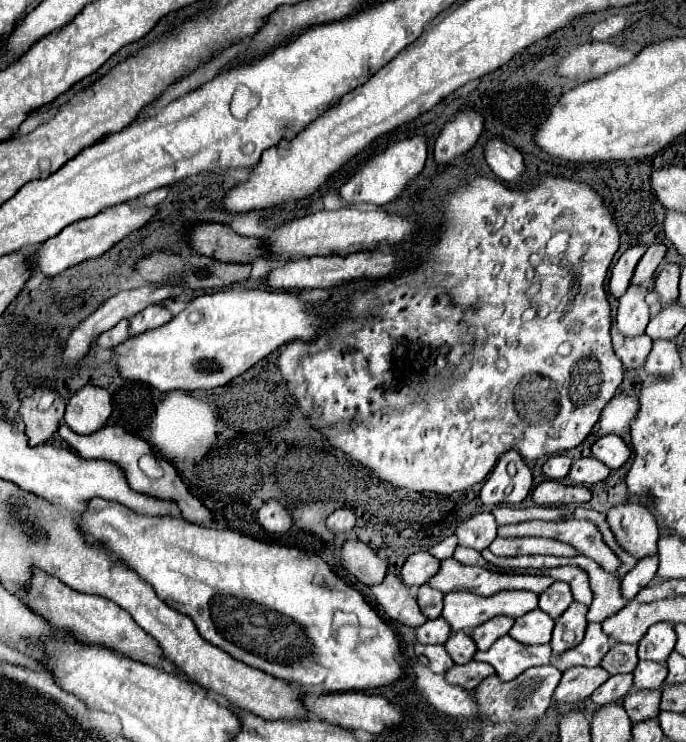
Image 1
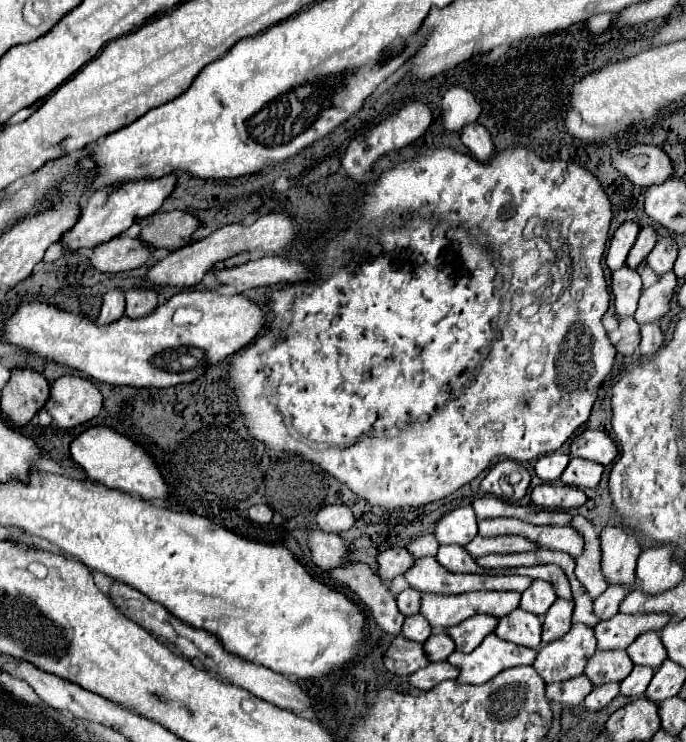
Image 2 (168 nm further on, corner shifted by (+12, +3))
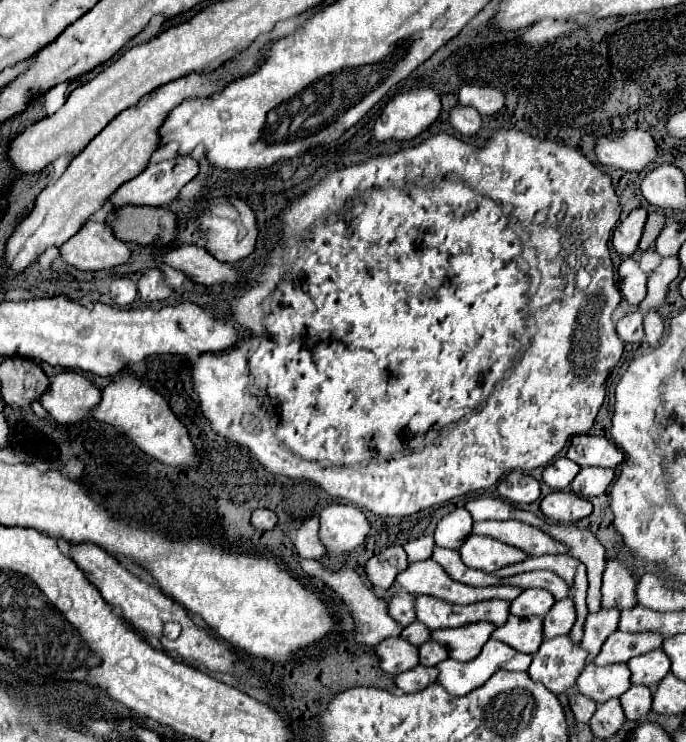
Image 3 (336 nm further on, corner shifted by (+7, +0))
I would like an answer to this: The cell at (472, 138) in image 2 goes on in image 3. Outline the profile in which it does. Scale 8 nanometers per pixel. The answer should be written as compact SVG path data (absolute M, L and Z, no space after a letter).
M457 104L457 106L451 108L449 122L463 136L473 136L481 128L481 116L479 116L479 112L473 110L471 106L467 108L467 106L461 106L461 104Z

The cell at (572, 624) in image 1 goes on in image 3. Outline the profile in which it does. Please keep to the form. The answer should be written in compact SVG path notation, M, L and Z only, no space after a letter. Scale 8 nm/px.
M571 598L557 600L543 618L543 636L555 638L555 636L569 634L569 630L573 628L573 622L575 622L573 600Z

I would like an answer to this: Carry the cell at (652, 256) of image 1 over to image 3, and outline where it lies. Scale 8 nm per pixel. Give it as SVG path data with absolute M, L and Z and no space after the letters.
M651 210L649 212L649 218L647 218L647 224L643 228L643 236L641 236L641 242L639 242L639 250L647 250L653 246L653 242L657 240L661 228L665 226L665 212L663 210Z

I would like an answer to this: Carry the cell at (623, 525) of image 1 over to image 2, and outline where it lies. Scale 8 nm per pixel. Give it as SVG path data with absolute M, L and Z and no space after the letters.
M606 525L602 539L602 571L608 583L624 583L634 589L634 569L640 555L640 543L630 529Z

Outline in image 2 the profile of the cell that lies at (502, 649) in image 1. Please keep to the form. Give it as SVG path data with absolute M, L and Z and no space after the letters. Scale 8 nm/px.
M490 633L472 653L454 651L448 657L448 663L460 667L458 681L482 685L492 677L496 677L498 673L502 673L504 669L518 665L532 665L536 655L538 649L512 645L510 641L504 641L494 633Z

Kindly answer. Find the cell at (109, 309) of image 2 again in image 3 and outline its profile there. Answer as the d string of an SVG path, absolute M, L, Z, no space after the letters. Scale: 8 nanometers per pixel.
M115 278L111 282L111 298L117 306L127 306L137 296L137 284L131 278Z

